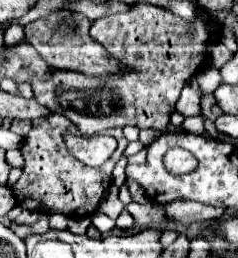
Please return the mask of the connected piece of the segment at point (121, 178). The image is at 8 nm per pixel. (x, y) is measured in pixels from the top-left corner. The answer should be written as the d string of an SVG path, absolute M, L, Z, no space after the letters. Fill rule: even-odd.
M120 157L118 163L116 163L116 167L114 167L114 185L116 187L122 187L124 181L126 181L126 173L124 173L126 163L128 163L128 157Z

